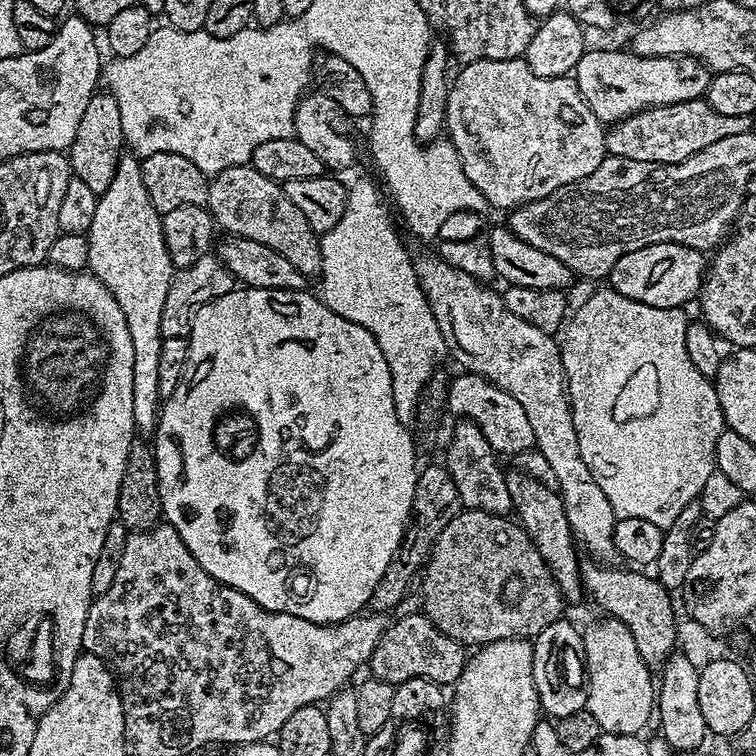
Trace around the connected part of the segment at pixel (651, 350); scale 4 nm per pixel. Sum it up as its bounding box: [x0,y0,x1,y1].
[559,286,726,529]

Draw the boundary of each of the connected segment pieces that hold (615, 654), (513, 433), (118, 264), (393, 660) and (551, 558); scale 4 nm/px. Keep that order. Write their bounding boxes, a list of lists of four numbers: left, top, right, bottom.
[[582,616,656,735],[447,372,536,458],[86,152,174,437],[370,614,466,686],[506,470,585,602]]

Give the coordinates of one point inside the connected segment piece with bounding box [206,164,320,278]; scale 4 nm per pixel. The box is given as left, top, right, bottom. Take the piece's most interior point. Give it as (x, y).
(246, 203)

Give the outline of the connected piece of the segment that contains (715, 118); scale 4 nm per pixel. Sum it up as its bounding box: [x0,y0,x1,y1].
[604,98,753,164]

